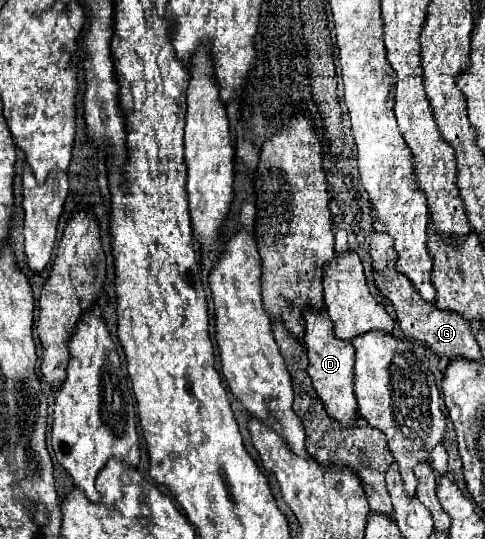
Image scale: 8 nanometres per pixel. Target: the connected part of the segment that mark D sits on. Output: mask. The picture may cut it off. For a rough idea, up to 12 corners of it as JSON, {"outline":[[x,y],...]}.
{"outline":[[304,309],[308,375],[328,415],[352,425],[354,345]]}

